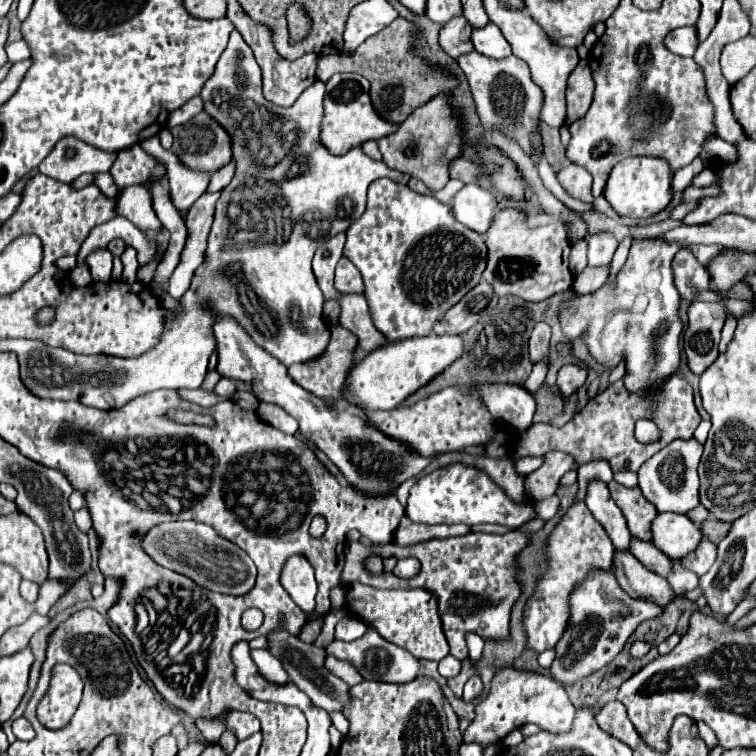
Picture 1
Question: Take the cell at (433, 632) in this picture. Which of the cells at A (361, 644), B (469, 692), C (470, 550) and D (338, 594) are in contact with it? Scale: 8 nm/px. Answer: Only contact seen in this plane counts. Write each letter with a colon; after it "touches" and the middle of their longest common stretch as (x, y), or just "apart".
A: touches (392, 642)
B: apart
C: touches (436, 605)
D: touches (345, 595)

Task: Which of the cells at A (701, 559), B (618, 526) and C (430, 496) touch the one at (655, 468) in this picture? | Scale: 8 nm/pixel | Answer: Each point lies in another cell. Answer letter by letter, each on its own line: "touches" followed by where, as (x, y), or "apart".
A: apart
B: apart
C: apart

